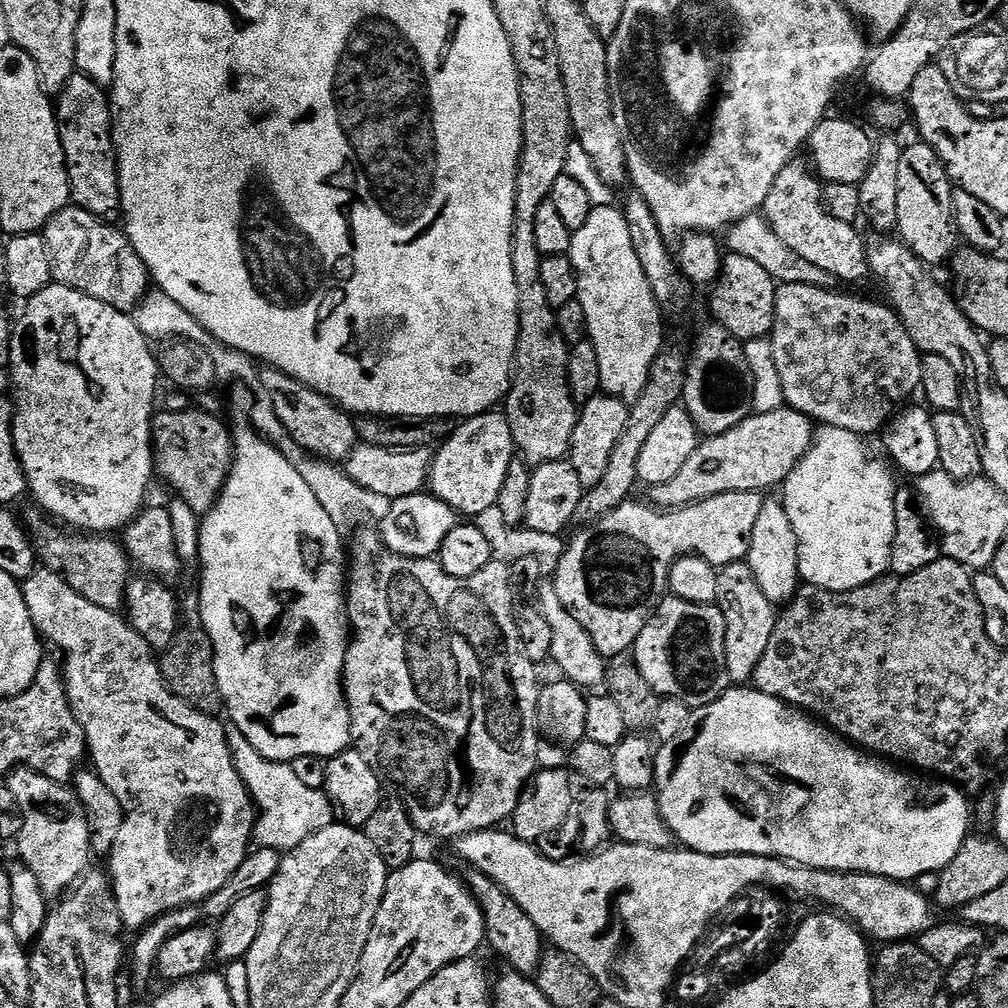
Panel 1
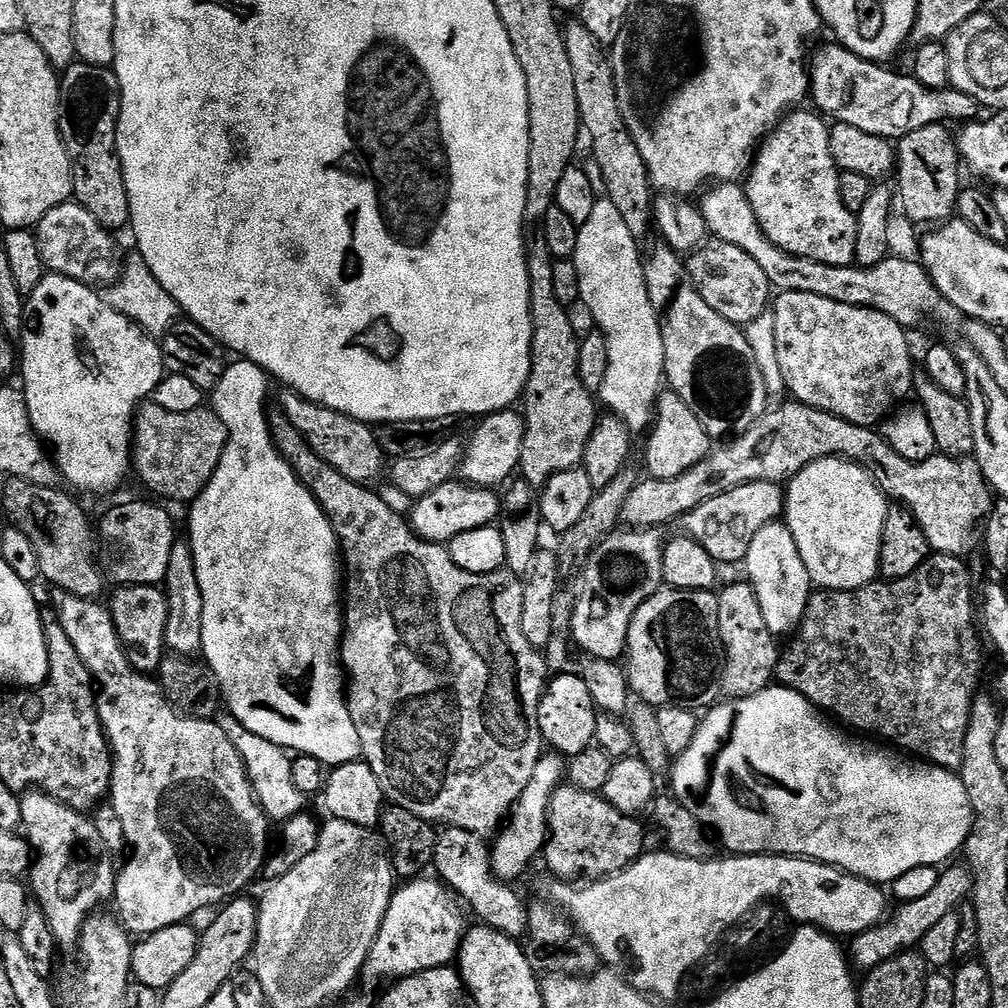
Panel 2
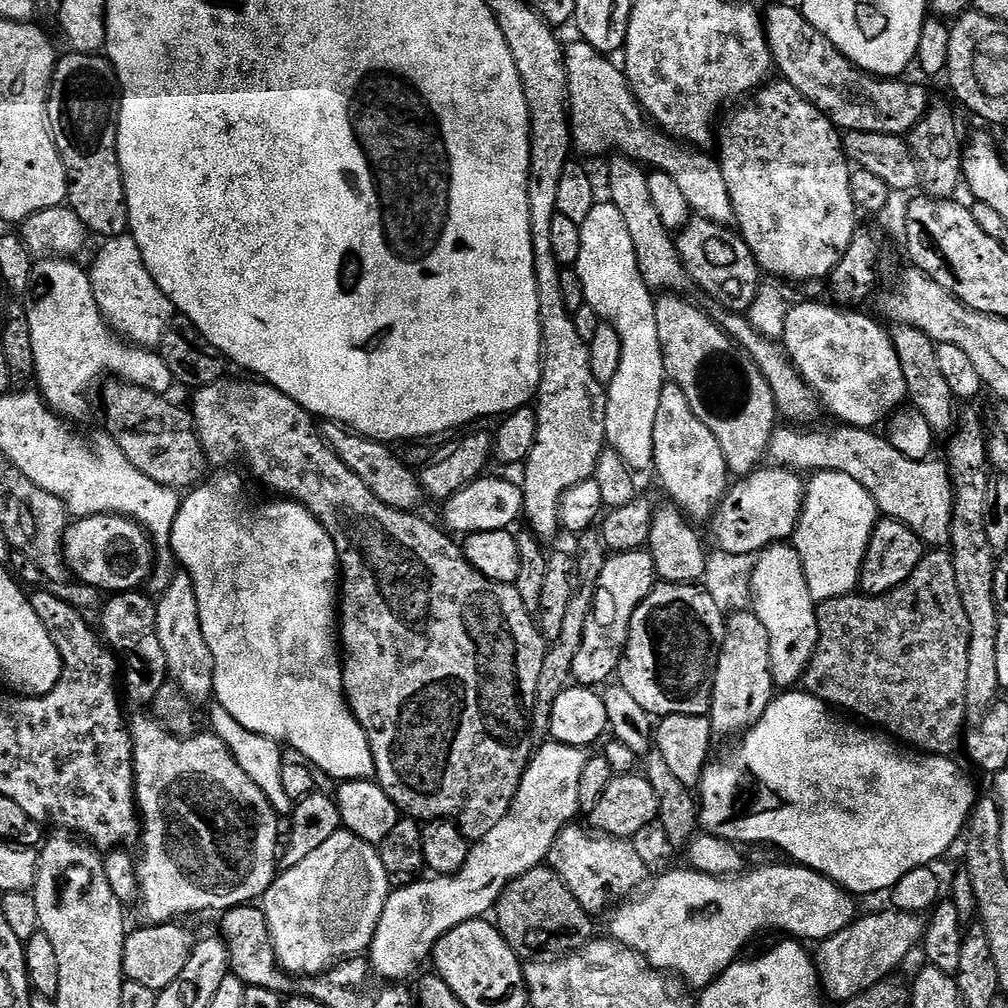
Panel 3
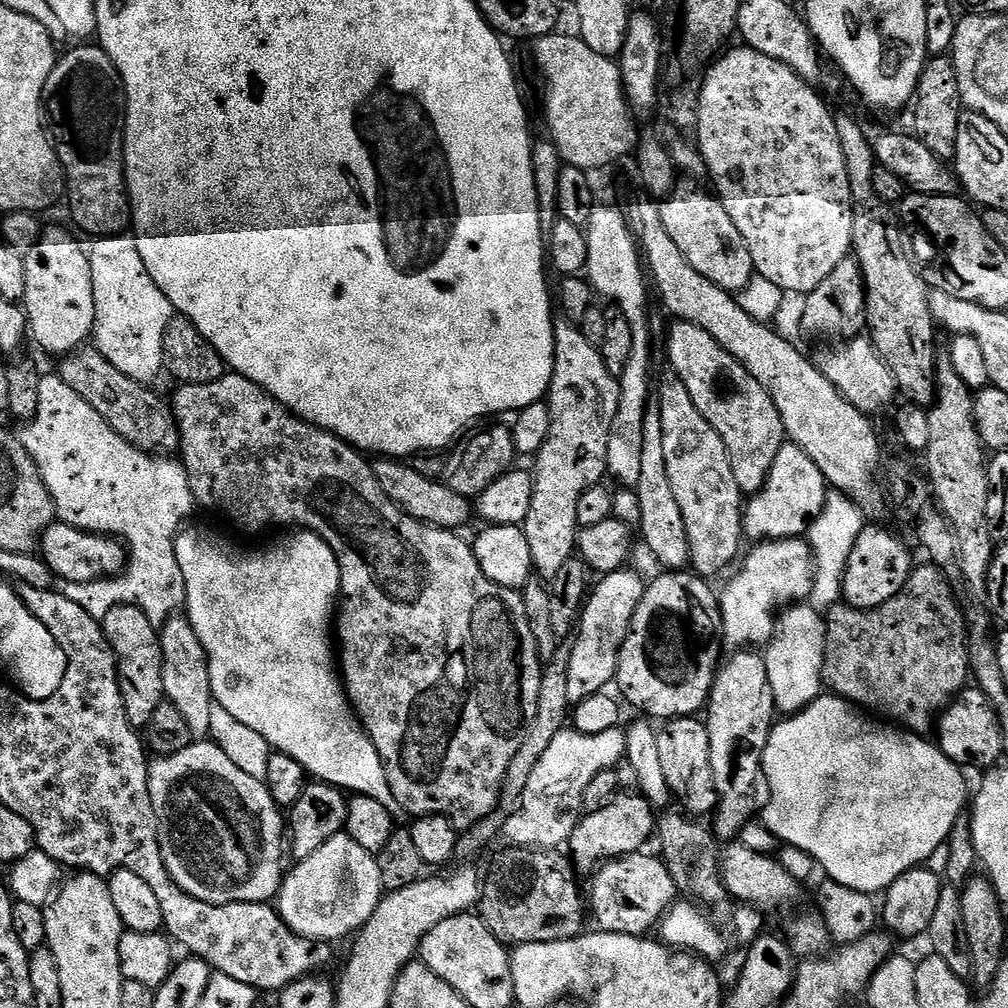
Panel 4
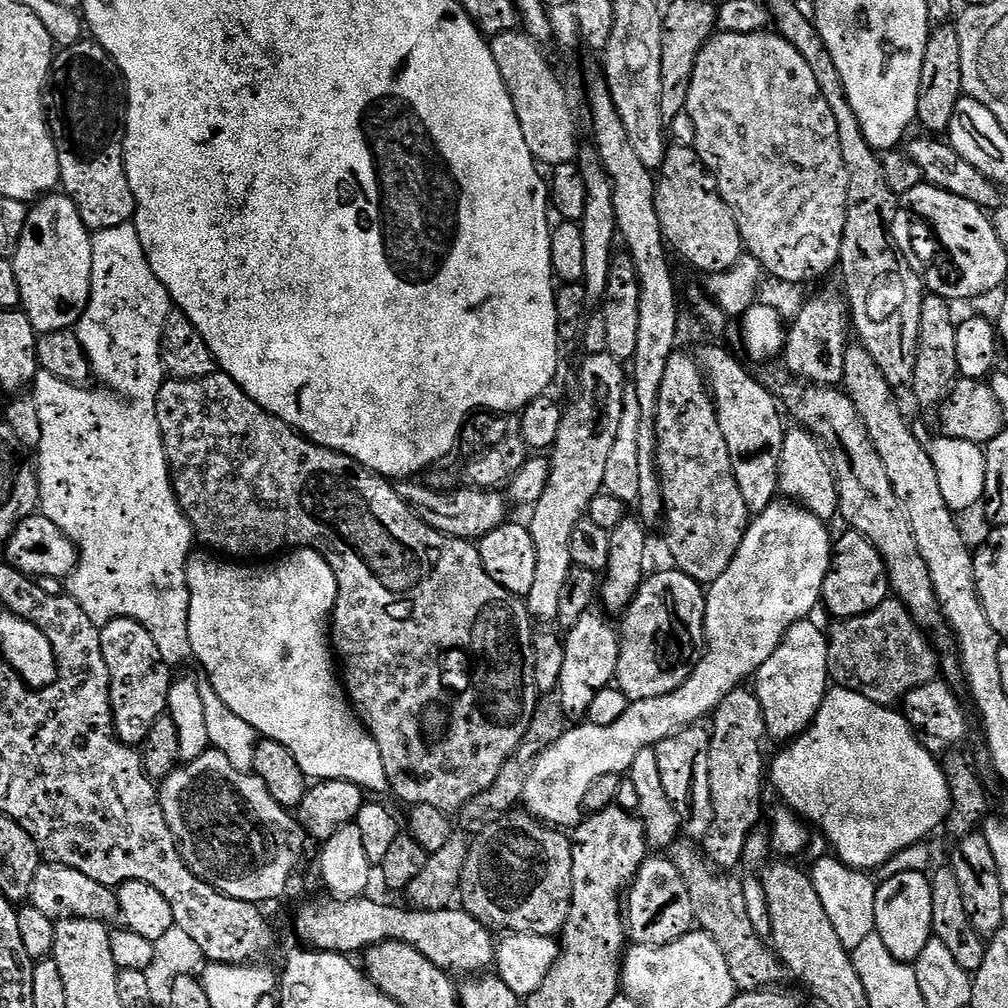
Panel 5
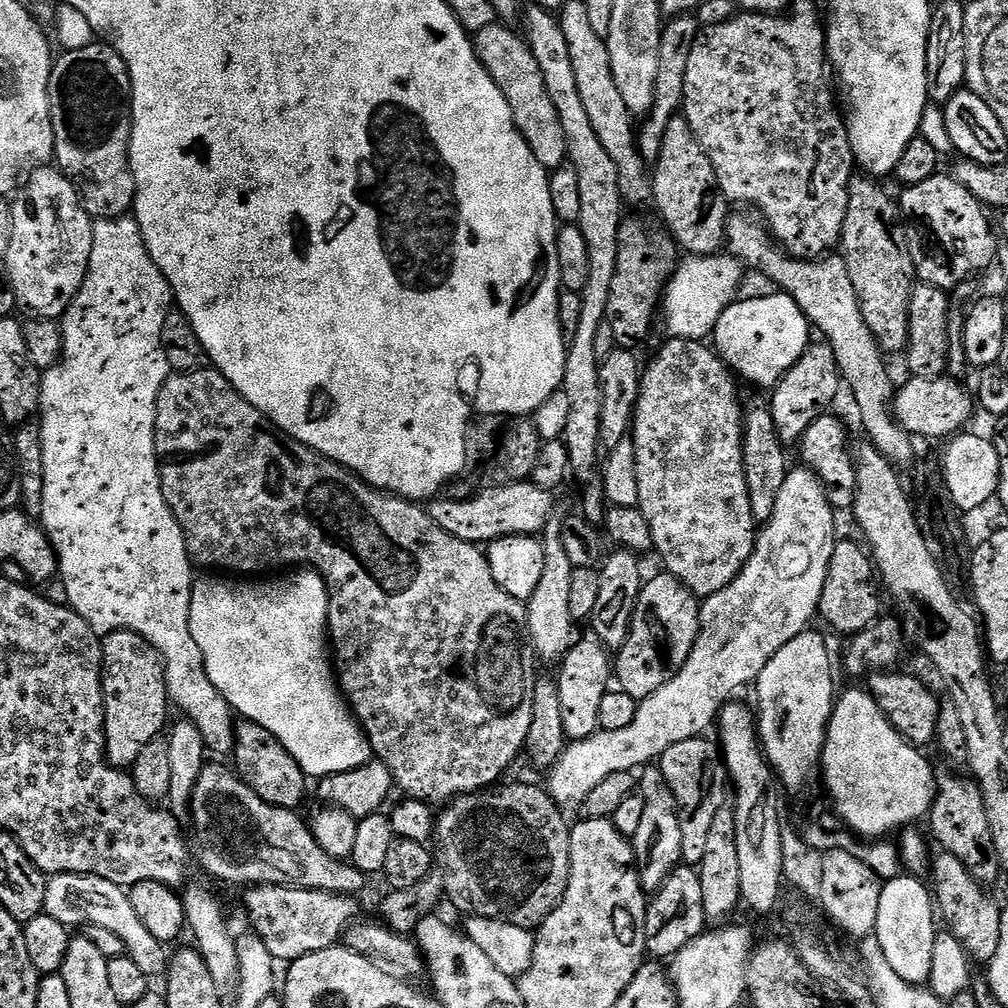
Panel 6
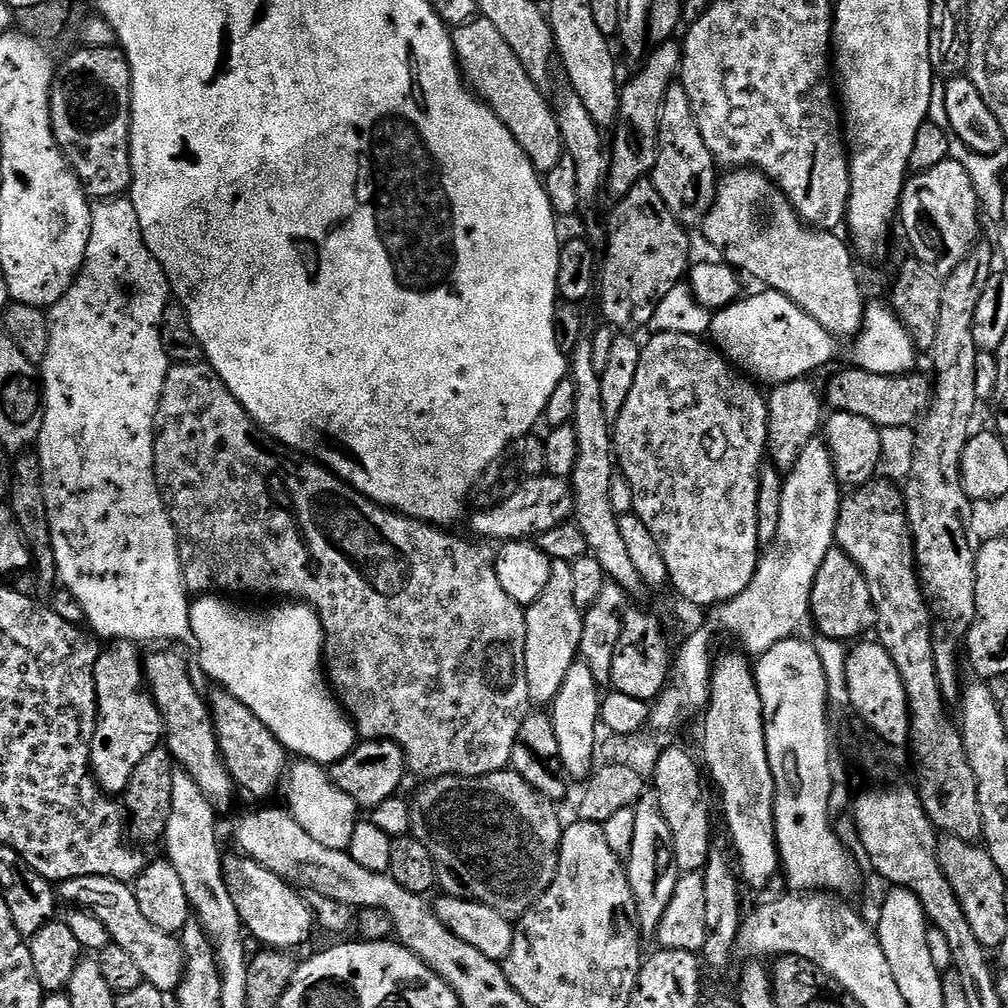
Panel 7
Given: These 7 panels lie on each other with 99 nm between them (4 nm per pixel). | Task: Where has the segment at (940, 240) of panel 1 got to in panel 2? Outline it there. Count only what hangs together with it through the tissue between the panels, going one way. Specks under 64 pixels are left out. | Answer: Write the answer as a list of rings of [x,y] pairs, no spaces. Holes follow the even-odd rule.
[[[943,123],[931,124],[921,132],[906,134],[906,138],[898,142],[894,169],[894,180],[900,183],[898,204],[916,224],[940,226],[957,215],[956,203],[962,191],[962,161],[957,137],[953,133],[951,136],[944,127]]]

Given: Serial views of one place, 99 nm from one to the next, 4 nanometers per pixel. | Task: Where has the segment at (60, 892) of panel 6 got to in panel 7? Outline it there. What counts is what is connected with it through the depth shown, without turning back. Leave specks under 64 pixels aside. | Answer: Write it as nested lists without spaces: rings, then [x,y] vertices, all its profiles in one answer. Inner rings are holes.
[[[87,876],[70,878],[58,888],[58,896],[68,906],[75,906],[85,912],[93,912],[106,926],[112,936],[112,943],[122,946],[134,957],[134,962],[142,970],[147,983],[158,986],[165,994],[175,993],[184,978],[184,946],[173,933],[158,930],[154,922],[146,919],[146,914],[138,910],[138,898],[135,891],[125,881],[111,880],[105,876]]]

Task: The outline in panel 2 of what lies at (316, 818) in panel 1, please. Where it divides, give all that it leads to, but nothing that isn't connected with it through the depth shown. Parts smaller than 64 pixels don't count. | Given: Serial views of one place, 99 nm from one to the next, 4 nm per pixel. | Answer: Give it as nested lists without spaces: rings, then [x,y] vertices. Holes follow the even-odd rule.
[[[231,714],[221,715],[218,723],[220,729],[226,734],[226,738],[234,742],[234,750],[238,750],[242,758],[244,769],[248,772],[248,781],[256,791],[256,799],[259,800],[260,807],[263,808],[264,815],[269,821],[287,822],[301,815],[305,811],[306,798],[294,786],[294,780],[290,778],[292,760],[289,753],[277,744],[266,742],[266,738],[258,738],[258,734],[250,734],[250,730],[246,730],[246,726],[242,726],[242,722],[235,720]]]

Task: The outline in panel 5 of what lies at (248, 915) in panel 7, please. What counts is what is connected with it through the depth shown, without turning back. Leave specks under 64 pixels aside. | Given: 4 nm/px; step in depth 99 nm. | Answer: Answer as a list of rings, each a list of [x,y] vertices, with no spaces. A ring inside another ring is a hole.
[[[327,898],[308,900],[300,907],[296,916],[296,932],[309,949],[317,952],[341,954],[363,953],[387,940],[400,940],[414,946],[418,954],[430,958],[434,966],[449,974],[480,974],[493,967],[496,944],[491,931],[475,920],[469,912],[451,906],[433,912],[391,908],[369,898]],[[408,911],[408,912],[407,912]],[[492,936],[493,940],[492,940]]]

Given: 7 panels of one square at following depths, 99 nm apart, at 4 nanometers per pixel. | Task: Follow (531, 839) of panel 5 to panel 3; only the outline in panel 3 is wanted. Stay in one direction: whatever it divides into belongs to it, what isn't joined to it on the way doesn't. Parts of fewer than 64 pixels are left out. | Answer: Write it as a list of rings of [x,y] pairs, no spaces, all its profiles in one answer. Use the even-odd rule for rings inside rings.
[[[551,866],[535,868],[510,881],[494,909],[496,929],[521,958],[559,958],[579,952],[593,939],[592,920]]]

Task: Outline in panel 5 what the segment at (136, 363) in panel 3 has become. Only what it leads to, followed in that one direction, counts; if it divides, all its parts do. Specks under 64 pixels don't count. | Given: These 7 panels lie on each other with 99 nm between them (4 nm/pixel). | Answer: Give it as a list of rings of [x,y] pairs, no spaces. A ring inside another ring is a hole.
[[[49,194],[28,209],[22,242],[11,259],[22,286],[22,310],[37,333],[75,329],[92,293],[92,233],[66,194]]]

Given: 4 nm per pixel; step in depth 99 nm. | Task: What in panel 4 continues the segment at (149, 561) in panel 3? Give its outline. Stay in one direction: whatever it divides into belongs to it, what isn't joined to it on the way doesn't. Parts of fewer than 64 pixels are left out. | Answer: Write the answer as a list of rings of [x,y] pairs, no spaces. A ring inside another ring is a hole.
[[[54,522],[40,539],[39,555],[50,566],[57,581],[64,584],[89,584],[95,580],[107,580],[121,575],[128,563],[128,549],[115,536],[102,536],[83,532],[63,522]]]

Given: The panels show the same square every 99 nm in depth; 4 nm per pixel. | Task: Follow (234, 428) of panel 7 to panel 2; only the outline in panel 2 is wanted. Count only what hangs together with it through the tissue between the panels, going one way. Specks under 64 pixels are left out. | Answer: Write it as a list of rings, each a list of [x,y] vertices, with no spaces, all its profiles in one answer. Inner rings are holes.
[[[273,415],[270,427],[281,456],[287,460],[297,478],[308,487],[312,497],[320,504],[320,509],[326,514],[336,540],[340,544],[342,568],[346,573],[346,587],[342,592],[344,634],[340,645],[340,659],[343,671],[346,673],[346,699],[350,718],[354,718],[354,726],[358,730],[361,757],[364,763],[370,766],[370,770],[374,770],[374,778],[378,778],[382,786],[385,801],[402,810],[410,810],[410,814],[414,814],[418,819],[432,826],[457,828],[472,832],[481,838],[487,837],[487,832],[495,833],[505,823],[506,817],[518,802],[522,790],[526,790],[526,782],[534,778],[534,766],[538,766],[546,748],[538,726],[538,706],[546,683],[545,657],[537,649],[532,648],[530,642],[526,642],[526,634],[522,634],[524,586],[521,577],[507,570],[479,576],[454,566],[454,558],[450,558],[445,545],[431,544],[429,540],[416,535],[412,531],[411,523],[405,517],[390,510],[390,506],[386,506],[379,491],[363,484],[350,482],[350,478],[334,470],[334,466],[322,462],[322,458],[314,454],[311,446],[298,434],[298,430],[294,430],[294,426],[284,419],[283,415]]]

